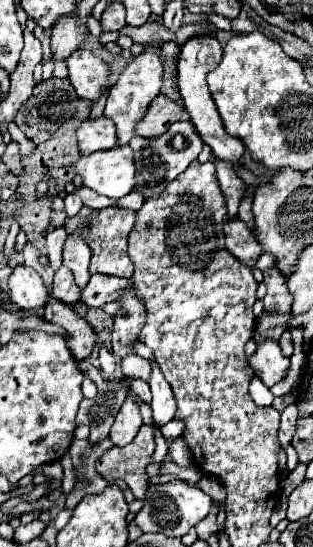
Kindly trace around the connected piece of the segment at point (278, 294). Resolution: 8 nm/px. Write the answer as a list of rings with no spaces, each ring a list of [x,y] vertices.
[[[270,267],[270,269],[264,271],[264,283],[268,287],[266,297],[262,299],[264,301],[264,311],[268,311],[272,315],[286,315],[286,313],[290,313],[292,295],[288,293],[286,279],[280,273],[276,273],[276,269]]]

